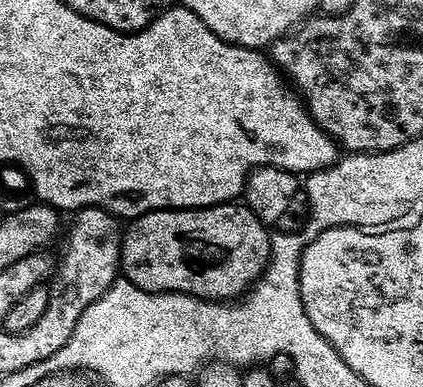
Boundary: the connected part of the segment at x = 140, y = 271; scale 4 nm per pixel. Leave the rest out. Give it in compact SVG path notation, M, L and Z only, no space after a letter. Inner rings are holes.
M223 206L220 208L207 208L203 210L167 210L156 212L148 216L141 217L129 225L130 233L125 233L122 242L122 267L121 275L135 288L141 292L152 292L155 294L181 294L192 296L207 302L234 302L246 295L251 288L257 285L262 278L262 273L266 271L272 259L272 236L269 236L267 225L258 220L256 214L250 212L246 206Z

